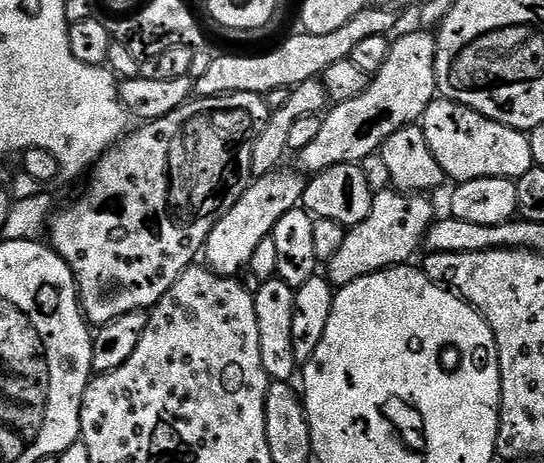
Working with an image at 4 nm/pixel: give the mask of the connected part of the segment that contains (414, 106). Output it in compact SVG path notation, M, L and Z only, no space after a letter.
M417 31L406 32L391 43L384 66L380 66L378 73L372 77L364 94L349 102L333 105L322 116L320 134L316 134L308 146L297 149L297 167L303 173L323 172L333 164L361 165L362 160L375 155L382 144L396 134L396 130L421 121L424 110L428 110L428 106L439 95L436 78L438 41L433 31Z

